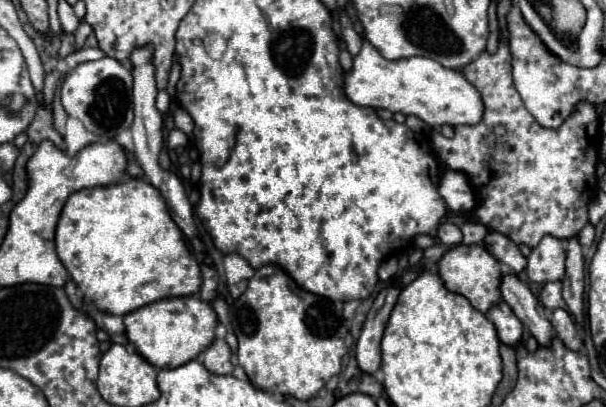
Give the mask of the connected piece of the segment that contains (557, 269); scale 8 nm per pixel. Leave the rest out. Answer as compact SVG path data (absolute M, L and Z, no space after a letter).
M545 236L527 256L525 268L529 280L545 284L565 276L565 248L555 236Z

